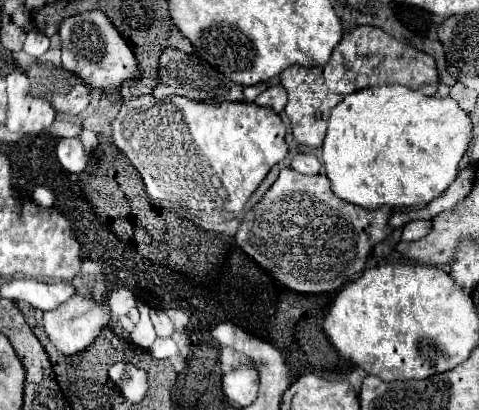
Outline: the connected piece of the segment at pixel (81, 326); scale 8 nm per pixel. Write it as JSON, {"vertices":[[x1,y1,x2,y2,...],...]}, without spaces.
{"vertices":[[72,296,60,308,44,312,42,324,50,342,56,346,56,350,64,356,74,356,74,354,86,352,98,340,100,330,108,324,108,312,100,304,94,304,80,296]]}

